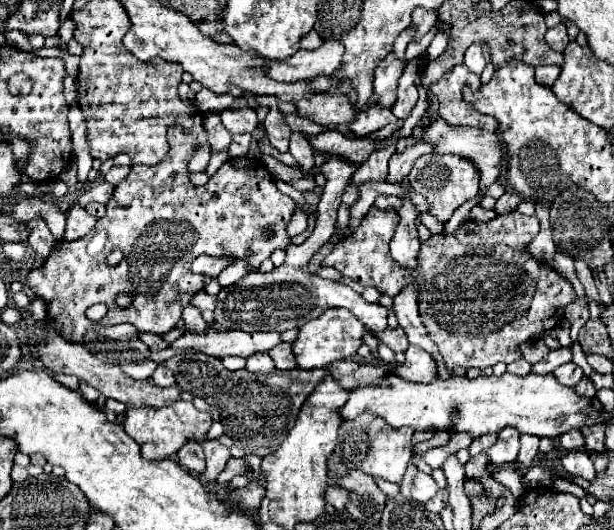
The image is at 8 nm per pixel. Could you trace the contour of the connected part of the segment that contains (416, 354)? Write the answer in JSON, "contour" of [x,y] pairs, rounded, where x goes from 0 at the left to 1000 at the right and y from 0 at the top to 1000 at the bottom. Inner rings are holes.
{"contour":[[[664,655],[661,662],[661,681],[638,696],[635,704],[661,715],[661,719],[681,719],[681,723],[694,723],[704,719],[707,708],[707,677],[700,677],[700,670],[694,670],[694,662],[681,662],[681,655]]]}

